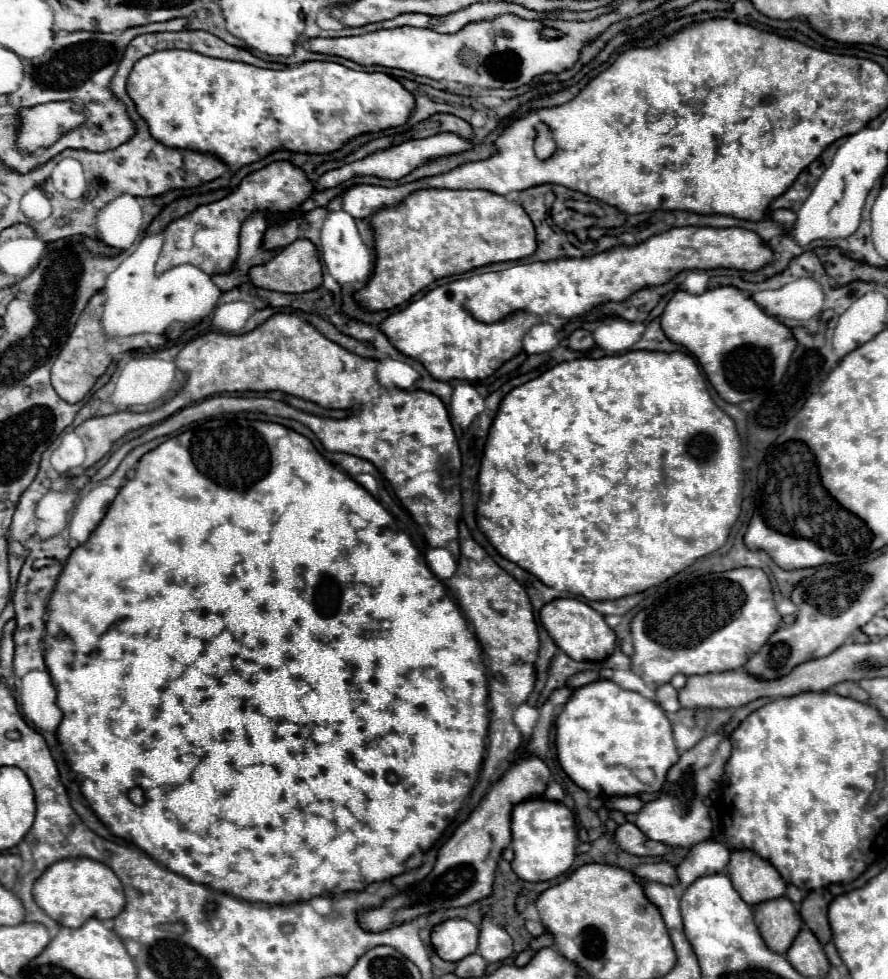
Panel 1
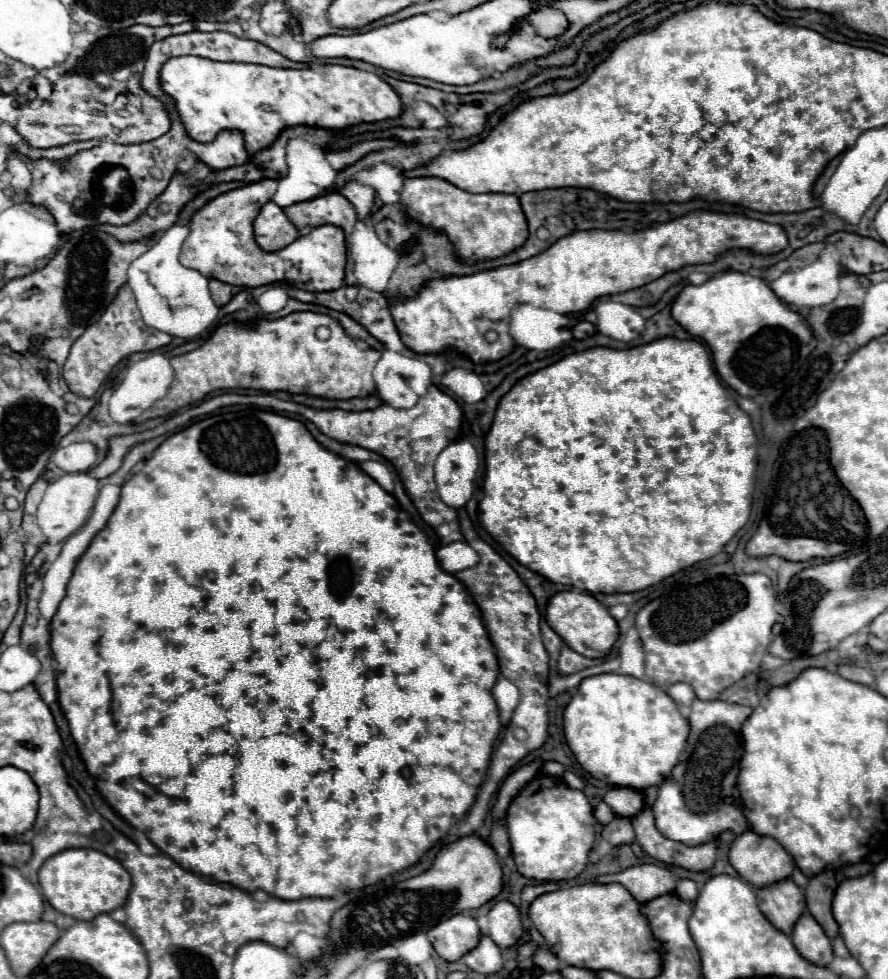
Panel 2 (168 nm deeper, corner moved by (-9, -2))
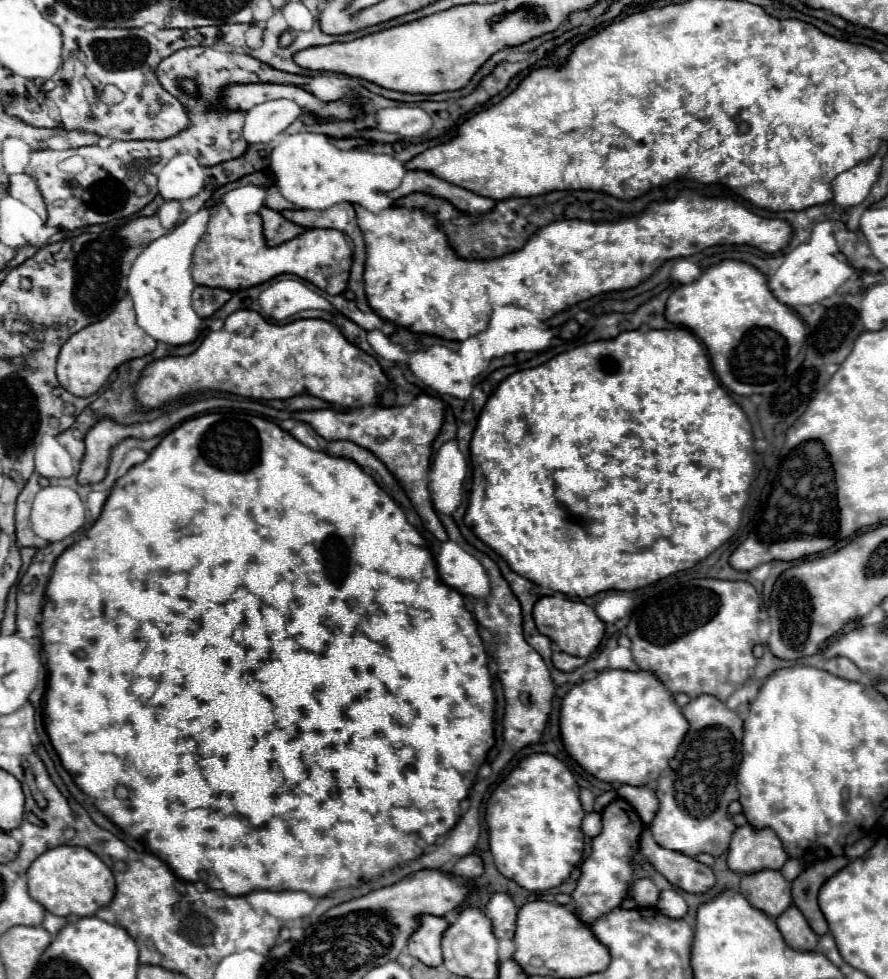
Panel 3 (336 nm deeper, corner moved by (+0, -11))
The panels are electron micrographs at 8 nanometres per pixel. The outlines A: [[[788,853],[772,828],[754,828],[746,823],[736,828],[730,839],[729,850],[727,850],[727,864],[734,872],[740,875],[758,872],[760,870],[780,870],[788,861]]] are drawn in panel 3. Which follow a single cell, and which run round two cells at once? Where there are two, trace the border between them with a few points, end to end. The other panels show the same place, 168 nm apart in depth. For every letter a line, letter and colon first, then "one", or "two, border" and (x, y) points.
A: one

